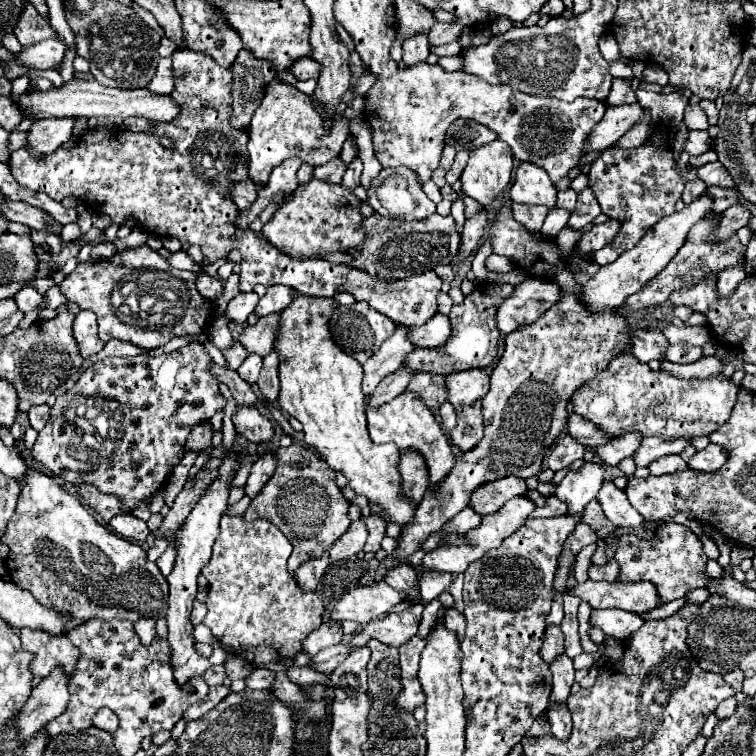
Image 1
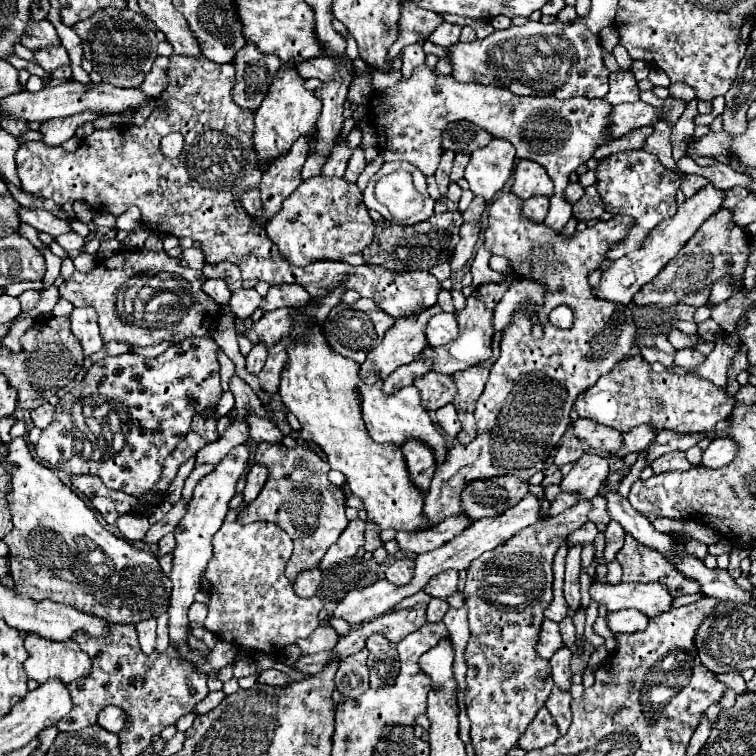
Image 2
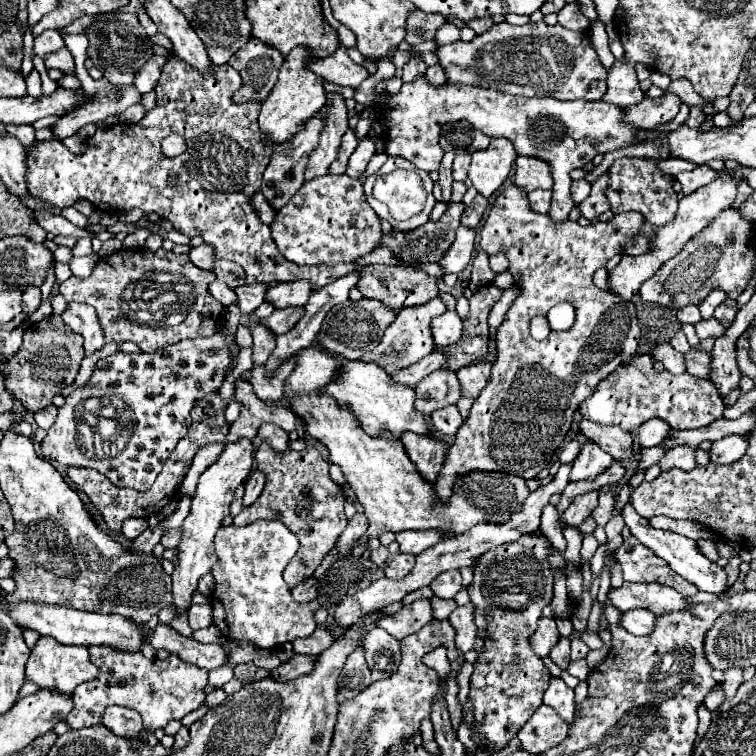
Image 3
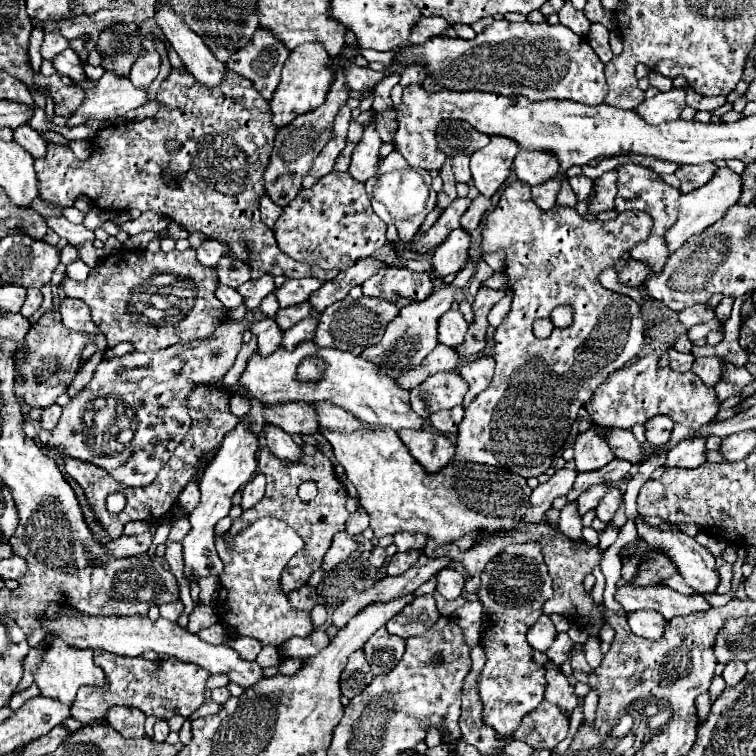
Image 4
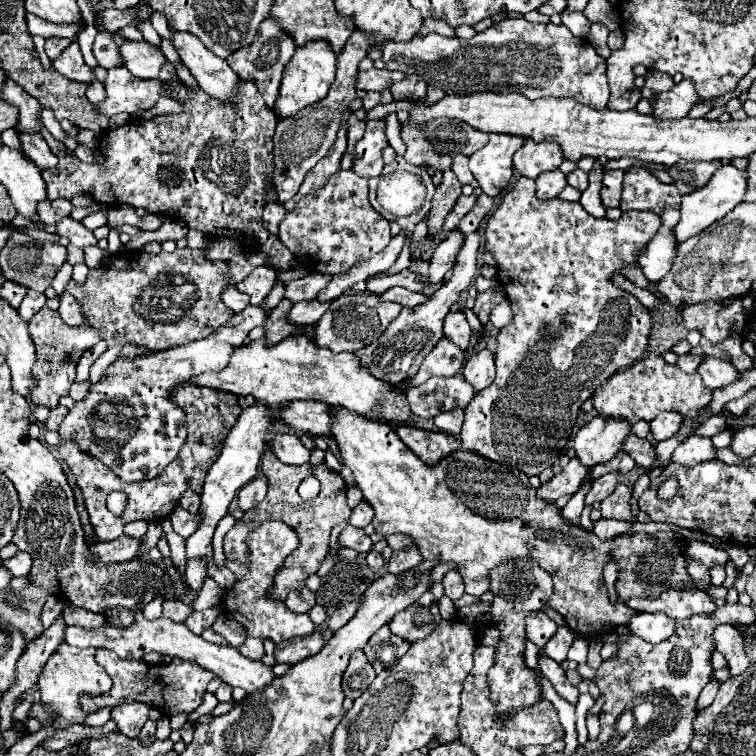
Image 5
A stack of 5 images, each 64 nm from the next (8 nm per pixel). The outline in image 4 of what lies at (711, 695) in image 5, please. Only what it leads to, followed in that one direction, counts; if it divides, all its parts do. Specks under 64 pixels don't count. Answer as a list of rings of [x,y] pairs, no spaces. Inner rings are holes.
[[[702,692],[702,694],[696,698],[696,710],[698,710],[698,720],[700,720],[700,722],[704,722],[704,718],[708,716],[710,706],[712,706],[710,694],[708,694],[708,692]]]

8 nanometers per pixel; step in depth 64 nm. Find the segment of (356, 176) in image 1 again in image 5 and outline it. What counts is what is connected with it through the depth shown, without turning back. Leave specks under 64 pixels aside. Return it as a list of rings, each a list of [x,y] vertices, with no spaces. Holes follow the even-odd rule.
[[[366,120],[366,134],[356,144],[354,172],[366,178],[380,176],[384,168],[382,150],[388,146],[386,122],[384,120]]]

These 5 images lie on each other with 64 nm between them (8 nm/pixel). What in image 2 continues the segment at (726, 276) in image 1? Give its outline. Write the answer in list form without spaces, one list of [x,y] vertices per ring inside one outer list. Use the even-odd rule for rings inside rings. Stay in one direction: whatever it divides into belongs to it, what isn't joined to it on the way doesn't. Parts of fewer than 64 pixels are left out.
[[[722,278],[718,280],[714,286],[712,286],[712,292],[710,292],[710,304],[720,304],[724,302],[726,298],[732,296],[732,288],[730,288],[730,278]]]

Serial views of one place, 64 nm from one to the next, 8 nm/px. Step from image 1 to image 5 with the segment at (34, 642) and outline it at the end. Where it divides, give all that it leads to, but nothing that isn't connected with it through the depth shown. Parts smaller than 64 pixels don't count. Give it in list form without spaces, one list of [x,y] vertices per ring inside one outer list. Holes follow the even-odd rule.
[[[60,644],[60,648],[56,648],[56,652],[50,656],[48,664],[44,666],[40,678],[38,678],[38,686],[40,686],[40,696],[42,696],[42,704],[46,708],[46,712],[56,714],[52,718],[54,728],[68,728],[72,724],[80,724],[86,720],[86,712],[80,706],[80,698],[86,696],[102,696],[112,688],[112,678],[106,674],[106,670],[96,662],[94,658],[96,650],[94,648],[72,648],[70,644]]]

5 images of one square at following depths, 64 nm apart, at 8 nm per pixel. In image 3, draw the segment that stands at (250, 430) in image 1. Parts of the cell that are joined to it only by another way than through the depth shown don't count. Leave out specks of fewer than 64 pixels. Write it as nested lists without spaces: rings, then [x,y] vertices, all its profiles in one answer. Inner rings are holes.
[[[262,424],[258,436],[260,436],[266,444],[270,444],[276,452],[280,452],[280,454],[286,452],[286,450],[290,450],[288,432],[284,432],[282,428],[278,428],[278,426],[274,426],[274,424]]]

